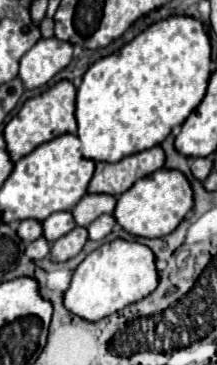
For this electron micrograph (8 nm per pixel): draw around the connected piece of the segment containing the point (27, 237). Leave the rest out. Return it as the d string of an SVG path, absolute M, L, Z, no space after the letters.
M33 218L23 220L23 222L19 224L19 228L17 228L17 234L19 234L19 238L23 238L25 242L33 242L35 238L39 238L39 236L43 234L43 224L41 224L39 220L33 220Z

